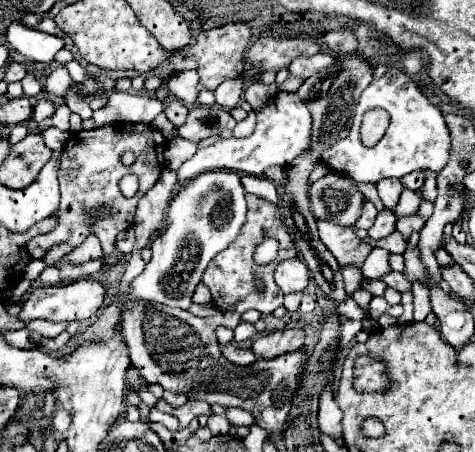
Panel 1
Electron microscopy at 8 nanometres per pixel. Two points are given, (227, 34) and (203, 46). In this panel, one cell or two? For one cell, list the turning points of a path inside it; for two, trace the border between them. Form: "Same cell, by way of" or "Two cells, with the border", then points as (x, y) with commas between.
Same cell, by way of (214, 47)

